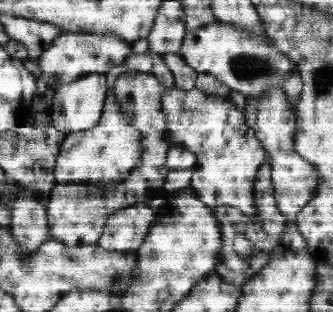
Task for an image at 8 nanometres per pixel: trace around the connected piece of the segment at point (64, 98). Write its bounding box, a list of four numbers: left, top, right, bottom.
[48,73,106,134]

